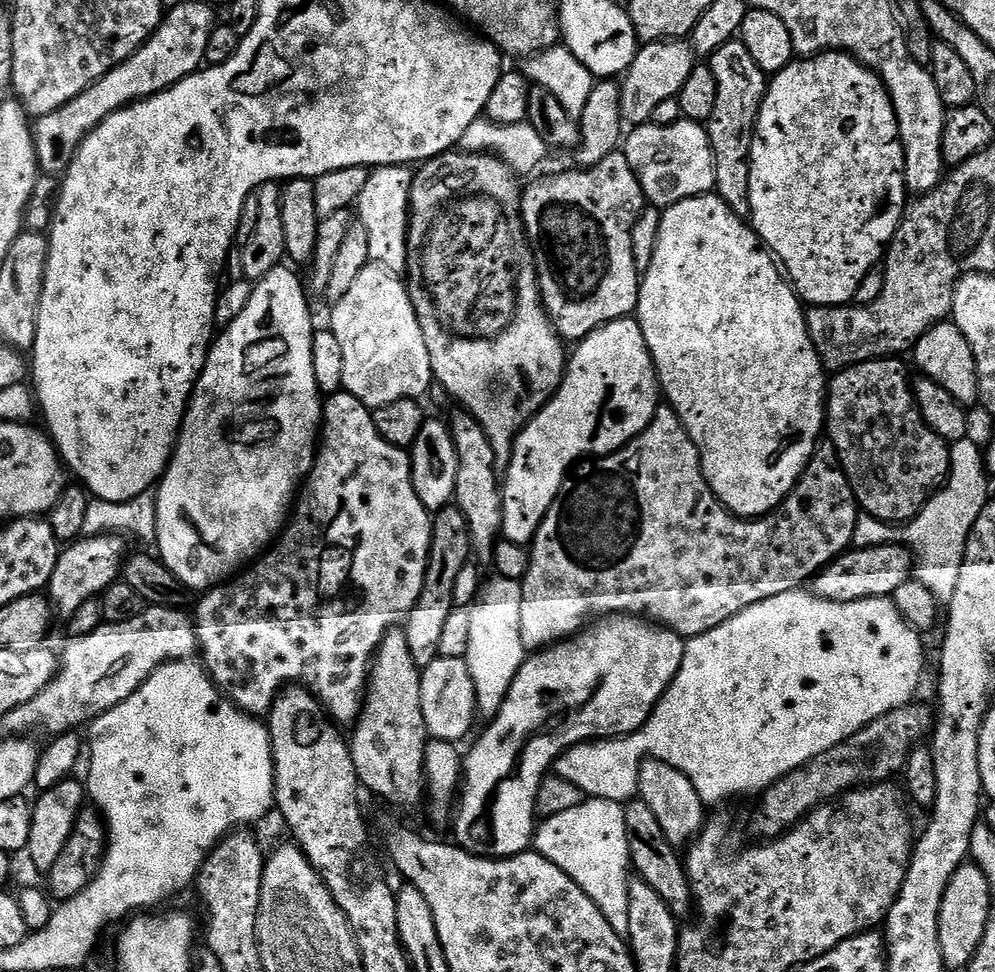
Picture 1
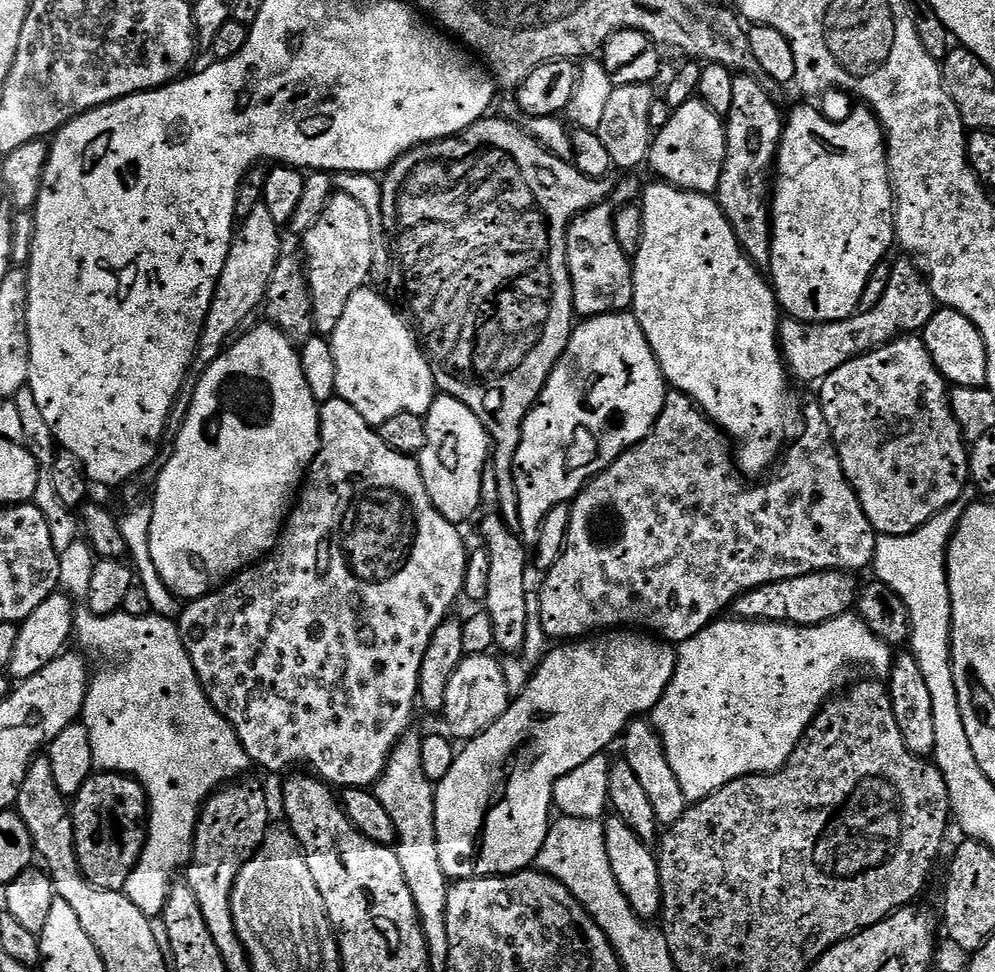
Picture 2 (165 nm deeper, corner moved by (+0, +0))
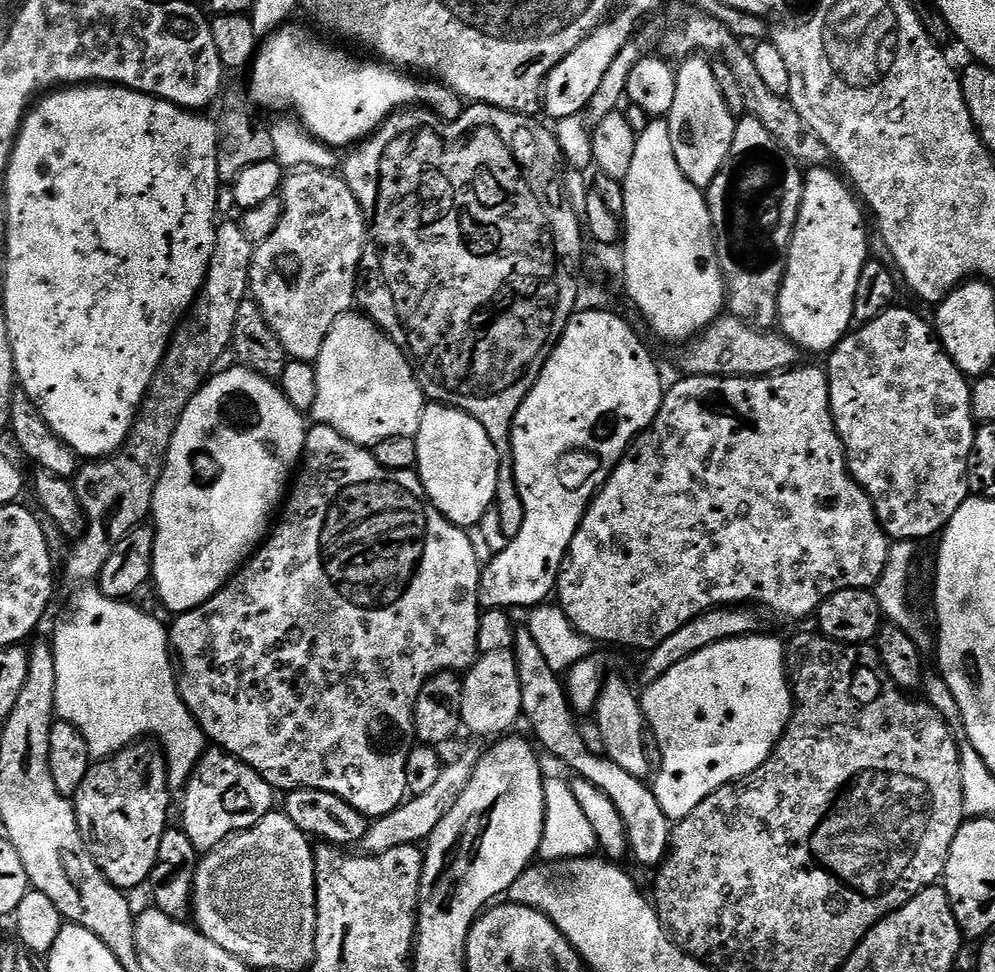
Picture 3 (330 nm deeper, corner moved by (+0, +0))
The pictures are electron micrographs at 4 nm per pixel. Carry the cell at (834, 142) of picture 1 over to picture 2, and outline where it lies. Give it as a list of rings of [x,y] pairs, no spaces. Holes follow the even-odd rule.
[[[804,104],[801,108],[794,109],[792,113],[787,113],[784,121],[784,133],[780,136],[780,150],[776,154],[776,163],[774,165],[774,191],[772,194],[772,262],[770,265],[770,283],[776,294],[776,303],[780,305],[781,309],[783,309],[791,319],[794,320],[805,320],[811,324],[821,324],[822,322],[838,322],[839,320],[845,320],[847,316],[855,316],[860,306],[862,290],[866,290],[866,282],[870,278],[870,274],[885,259],[884,255],[887,254],[888,247],[893,247],[896,238],[896,201],[892,194],[892,174],[888,170],[888,145],[884,142],[884,129],[881,127],[878,118],[872,112],[871,108],[867,106],[859,107],[860,108],[854,109],[845,120],[840,120],[835,124],[834,121],[827,120],[818,109],[811,108],[810,105]]]

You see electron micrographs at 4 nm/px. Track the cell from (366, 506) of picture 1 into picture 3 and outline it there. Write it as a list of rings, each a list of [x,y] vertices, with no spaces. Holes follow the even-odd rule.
[[[313,423],[304,437],[302,467],[270,535],[220,591],[194,610],[179,613],[170,625],[170,648],[178,661],[182,702],[186,702],[190,714],[215,747],[249,764],[273,790],[317,788],[350,802],[354,810],[369,818],[390,814],[409,795],[406,758],[410,758],[416,740],[414,702],[422,686],[439,672],[463,673],[478,659],[481,569],[482,562],[474,554],[468,532],[449,522],[432,505],[415,471],[386,470],[378,466],[369,449],[350,442],[330,426]]]

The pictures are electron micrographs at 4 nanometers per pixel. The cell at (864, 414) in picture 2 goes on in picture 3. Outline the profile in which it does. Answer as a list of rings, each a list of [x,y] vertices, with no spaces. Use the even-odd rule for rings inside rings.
[[[893,306],[868,324],[861,324],[832,349],[827,357],[828,389],[830,390],[830,410],[834,418],[834,426],[838,430],[840,440],[844,444],[844,453],[848,455],[848,473],[859,482],[864,493],[872,499],[876,517],[884,527],[884,533],[896,542],[921,542],[927,536],[935,537],[948,527],[950,518],[970,496],[970,465],[972,450],[976,447],[976,430],[978,421],[972,415],[972,384],[969,377],[958,370],[956,363],[948,356],[947,348],[940,344],[940,337],[916,312],[908,308]]]

